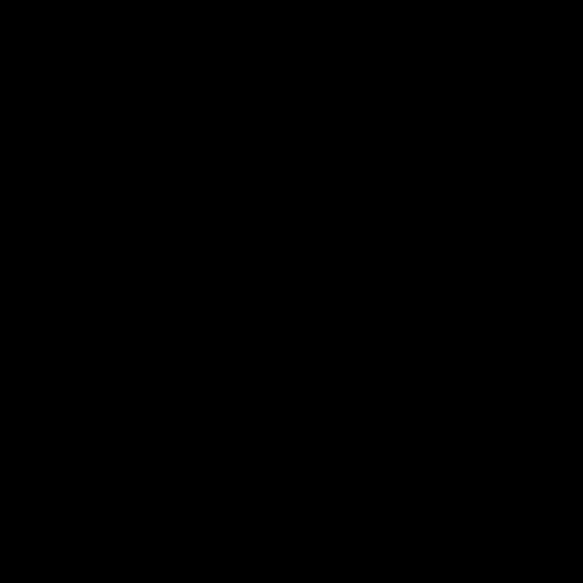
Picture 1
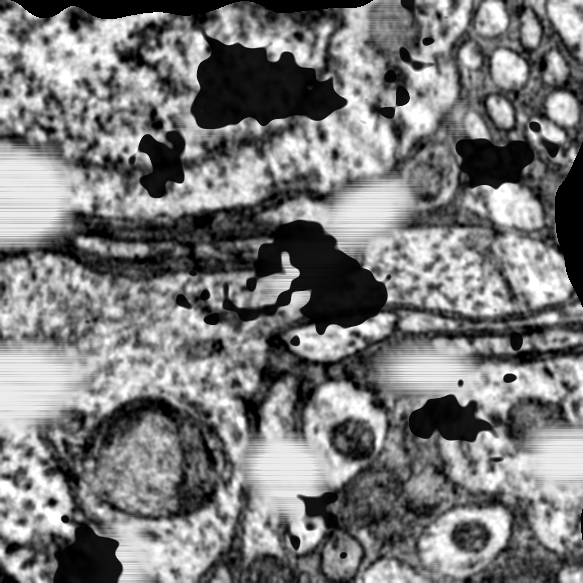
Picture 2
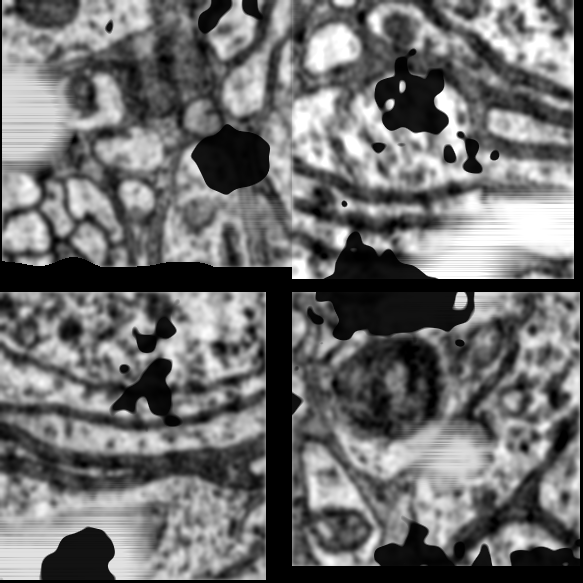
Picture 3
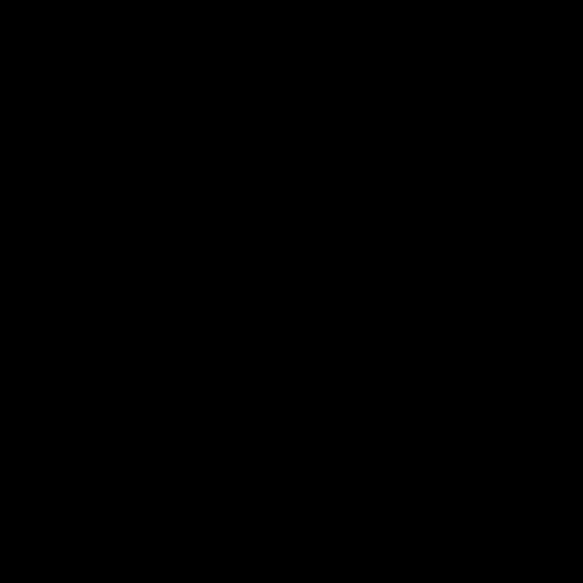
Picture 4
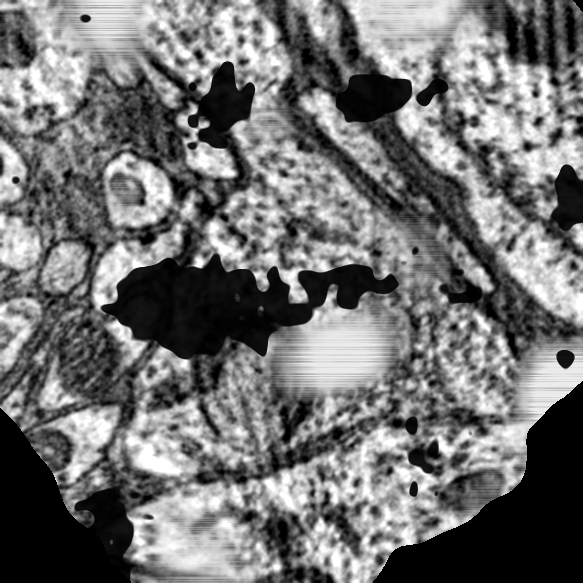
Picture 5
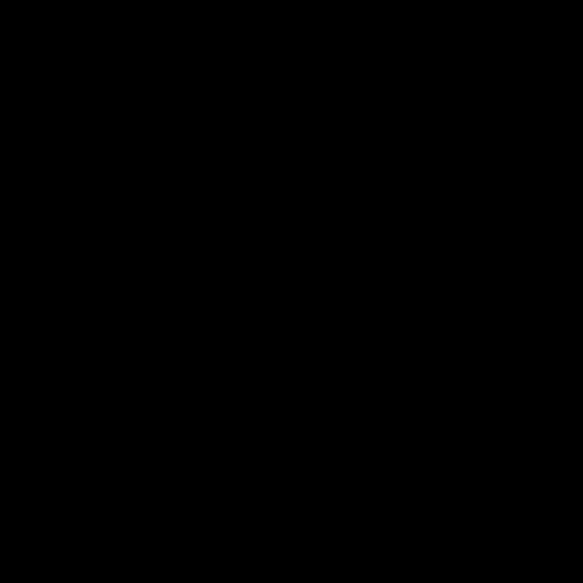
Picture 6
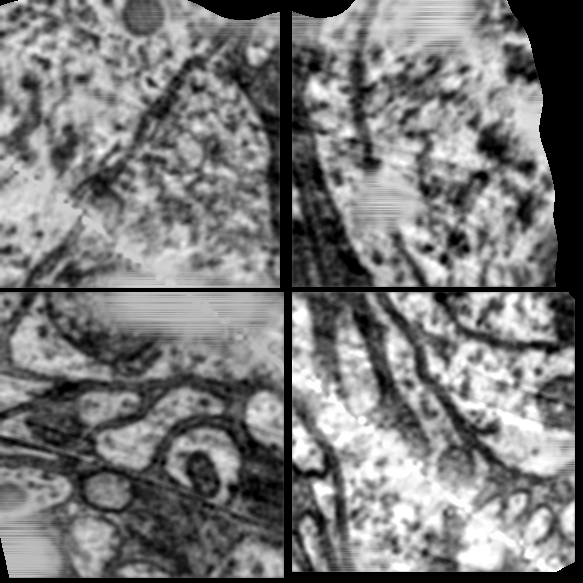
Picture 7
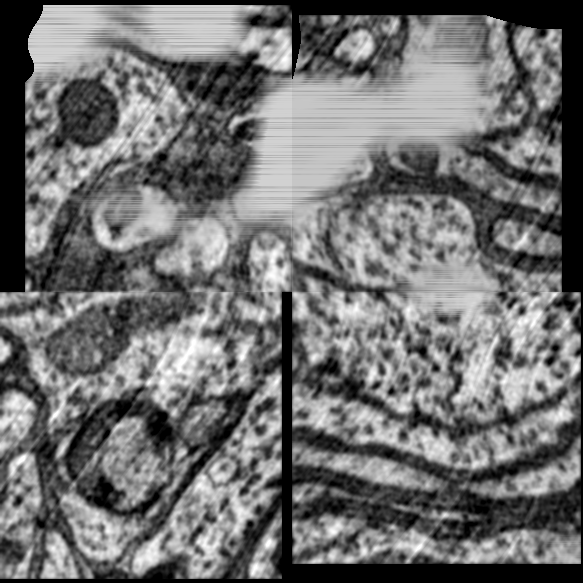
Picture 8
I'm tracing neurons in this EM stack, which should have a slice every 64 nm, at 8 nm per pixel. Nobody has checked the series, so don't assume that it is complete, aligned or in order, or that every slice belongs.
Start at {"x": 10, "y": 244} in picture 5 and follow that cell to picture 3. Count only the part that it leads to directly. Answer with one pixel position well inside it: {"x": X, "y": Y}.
{"x": 138, "y": 150}

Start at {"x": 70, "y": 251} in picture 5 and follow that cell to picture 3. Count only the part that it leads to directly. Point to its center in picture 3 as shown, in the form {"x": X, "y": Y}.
{"x": 201, "y": 119}

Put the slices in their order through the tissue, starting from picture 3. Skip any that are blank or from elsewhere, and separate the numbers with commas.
3, 8, 7, 2, 5

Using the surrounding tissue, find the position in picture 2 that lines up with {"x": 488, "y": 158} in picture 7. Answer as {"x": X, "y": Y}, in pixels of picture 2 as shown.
{"x": 144, "y": 55}

